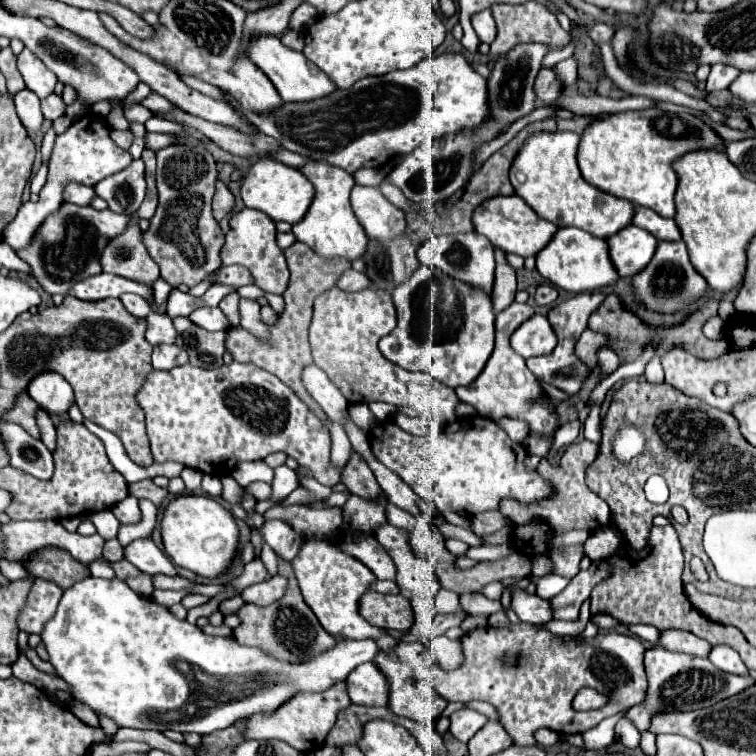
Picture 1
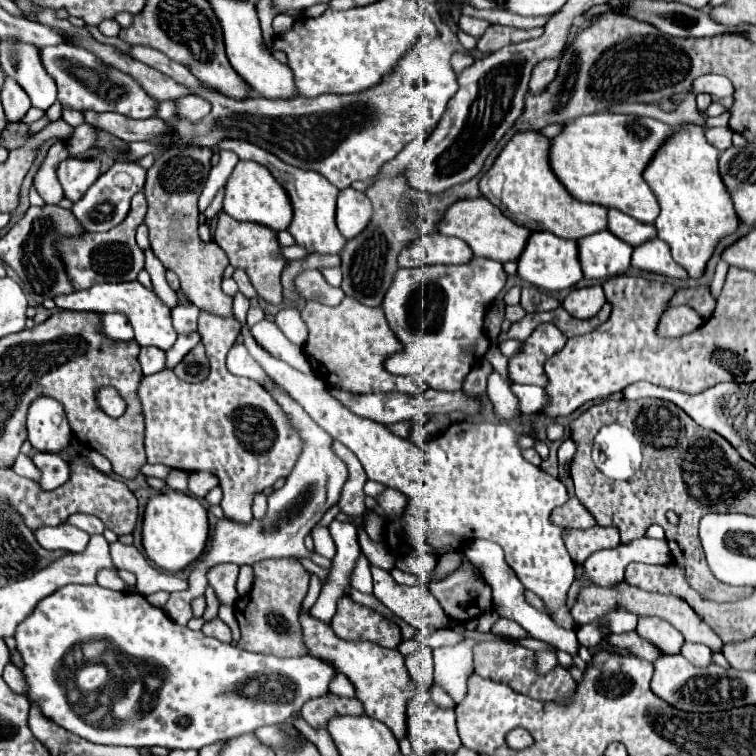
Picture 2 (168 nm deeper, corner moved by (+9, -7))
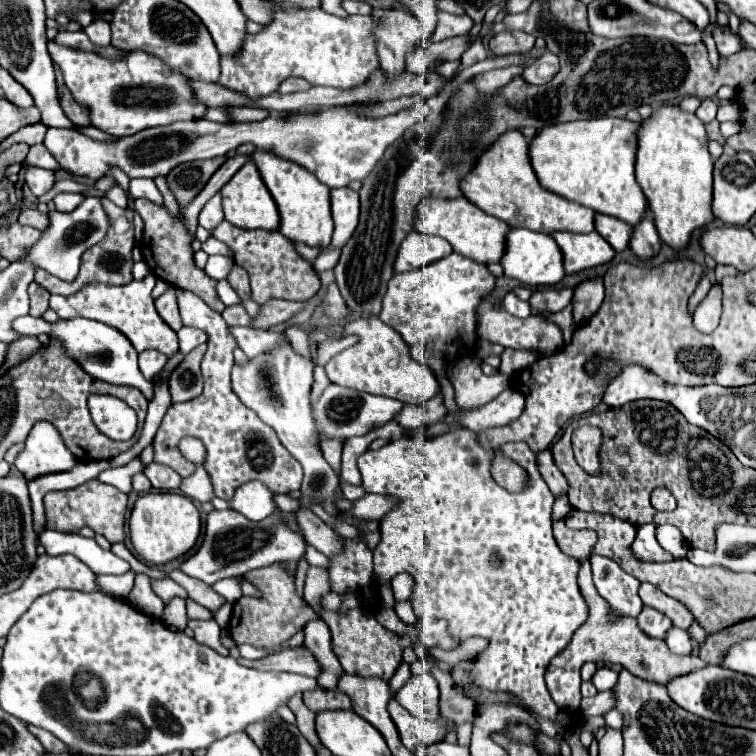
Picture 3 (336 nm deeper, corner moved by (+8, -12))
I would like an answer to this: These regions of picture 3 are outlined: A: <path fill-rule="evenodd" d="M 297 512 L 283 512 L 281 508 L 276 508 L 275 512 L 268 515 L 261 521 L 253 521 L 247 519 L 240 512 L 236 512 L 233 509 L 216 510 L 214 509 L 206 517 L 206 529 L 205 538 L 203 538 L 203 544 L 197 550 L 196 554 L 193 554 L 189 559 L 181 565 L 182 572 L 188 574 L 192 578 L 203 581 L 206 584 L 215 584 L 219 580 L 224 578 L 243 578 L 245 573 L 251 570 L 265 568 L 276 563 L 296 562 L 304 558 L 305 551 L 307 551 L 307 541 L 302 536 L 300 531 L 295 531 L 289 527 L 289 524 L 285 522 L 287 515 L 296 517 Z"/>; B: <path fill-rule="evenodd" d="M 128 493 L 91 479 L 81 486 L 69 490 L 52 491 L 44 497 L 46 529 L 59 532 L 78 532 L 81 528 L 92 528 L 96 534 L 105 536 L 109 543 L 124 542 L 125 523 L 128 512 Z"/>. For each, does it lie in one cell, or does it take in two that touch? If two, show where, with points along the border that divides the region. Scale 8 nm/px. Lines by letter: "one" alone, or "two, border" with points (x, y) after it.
A: one
B: one

